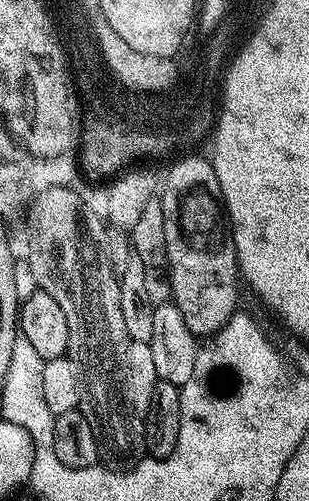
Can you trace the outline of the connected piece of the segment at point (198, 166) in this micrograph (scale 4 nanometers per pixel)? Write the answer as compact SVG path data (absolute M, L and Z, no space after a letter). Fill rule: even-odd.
M182 157L178 169L170 169L171 176L166 181L164 212L164 240L166 241L166 260L170 272L170 293L173 305L178 307L184 324L195 336L213 336L226 325L226 322L239 309L239 286L234 283L234 254L230 254L230 233L222 226L222 210L218 210L218 177L214 164L198 158Z

